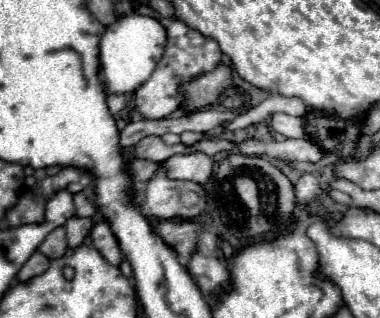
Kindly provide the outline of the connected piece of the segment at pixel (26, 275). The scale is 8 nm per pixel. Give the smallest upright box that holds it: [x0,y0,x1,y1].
[18,252,50,282]

